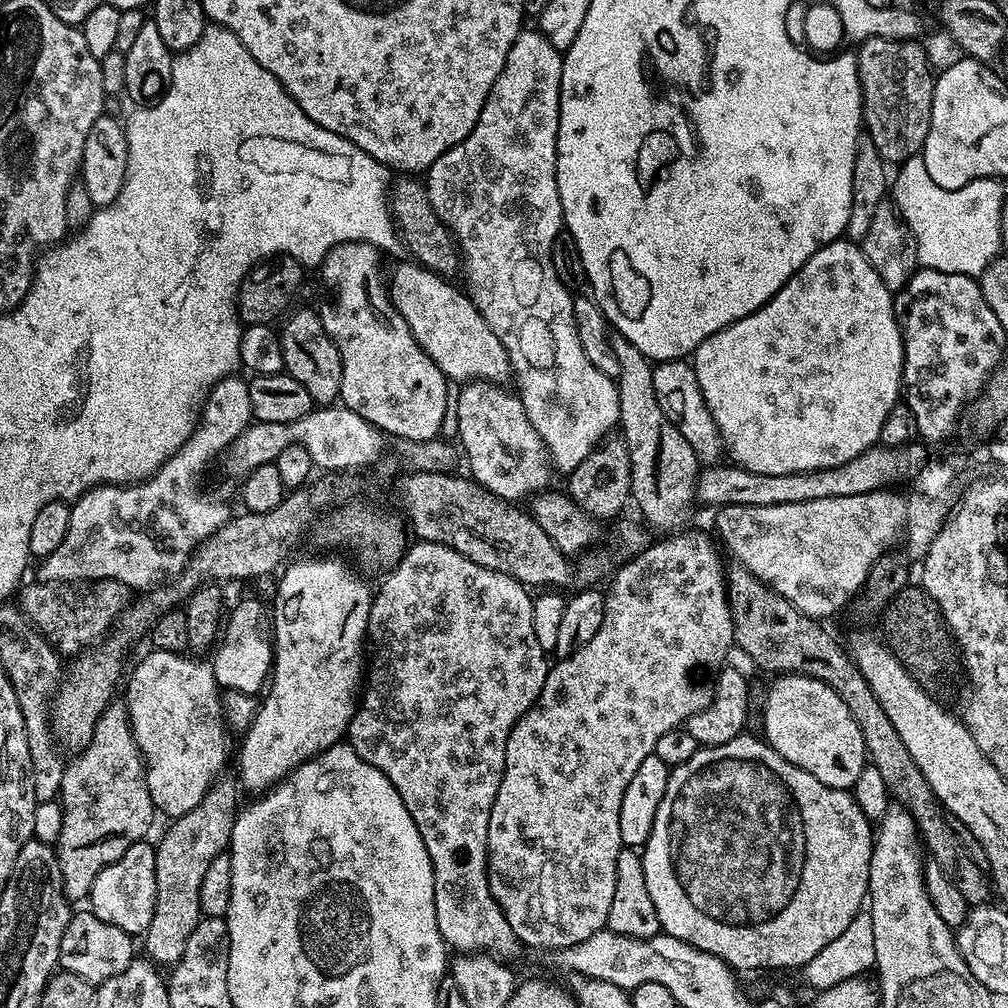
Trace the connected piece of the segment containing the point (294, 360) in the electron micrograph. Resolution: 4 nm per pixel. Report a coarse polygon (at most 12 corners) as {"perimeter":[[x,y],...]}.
{"perimeter":[[319,311],[283,321],[284,371],[313,405],[340,400],[342,358]]}

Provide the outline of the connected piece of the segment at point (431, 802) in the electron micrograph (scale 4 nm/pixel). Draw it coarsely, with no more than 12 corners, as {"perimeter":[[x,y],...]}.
{"perimeter":[[413,543],[347,743],[390,778],[445,945],[522,951],[488,881],[533,593]]}

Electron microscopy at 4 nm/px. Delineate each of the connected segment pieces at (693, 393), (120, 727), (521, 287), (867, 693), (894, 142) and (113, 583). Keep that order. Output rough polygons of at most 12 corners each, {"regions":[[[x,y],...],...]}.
{"regions":[[[687,359],[653,367],[662,414],[701,465],[716,466],[724,440]],[[127,703],[67,761],[55,849],[83,901],[154,815]],[[521,31],[426,173],[549,461],[620,422],[555,274],[563,55]],[[738,562],[726,568],[735,643],[771,674],[826,682],[923,847],[970,906],[989,873],[843,643]],[[870,38],[856,61],[864,128],[899,166],[924,151],[928,52]],[[117,580],[25,583],[18,607],[64,658],[99,645],[130,604]]]}

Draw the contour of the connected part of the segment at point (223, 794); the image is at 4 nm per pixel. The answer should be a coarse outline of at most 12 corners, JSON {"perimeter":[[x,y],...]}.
{"perimeter":[[217,779],[156,850],[153,965],[180,961],[198,894],[232,843],[237,781]]}

